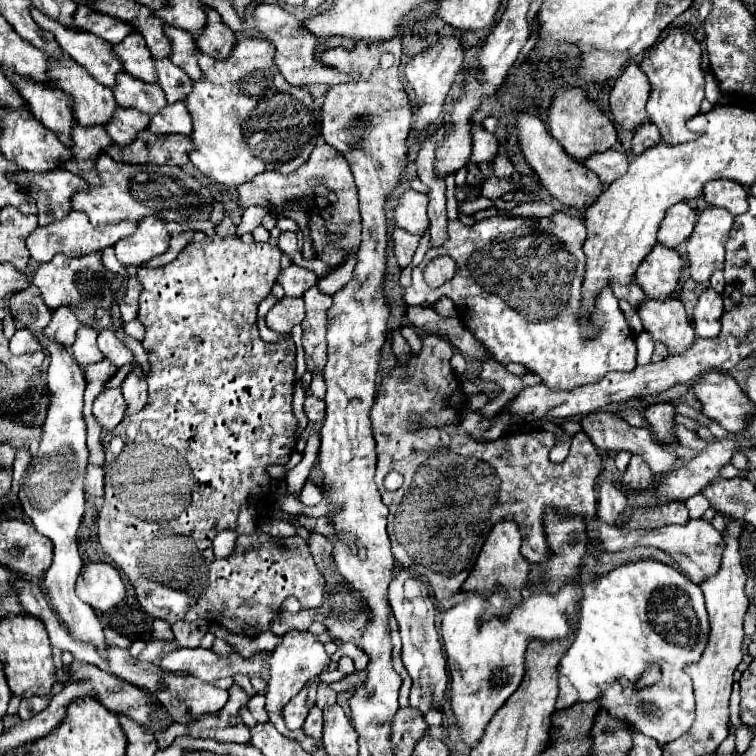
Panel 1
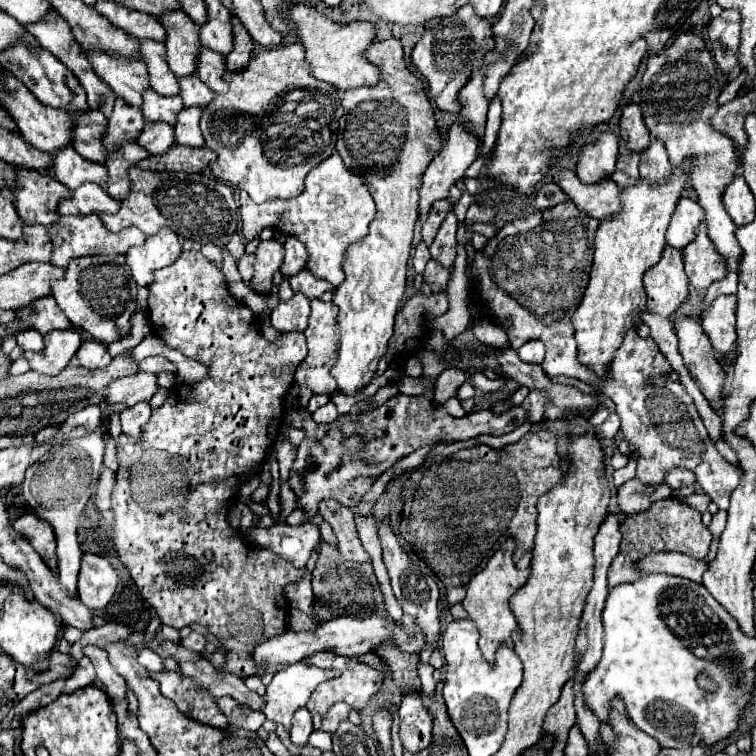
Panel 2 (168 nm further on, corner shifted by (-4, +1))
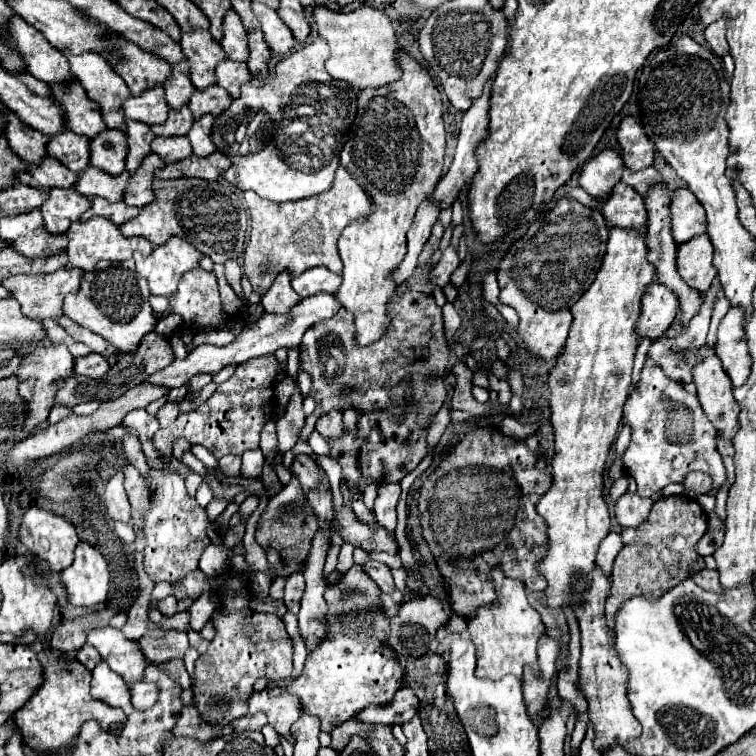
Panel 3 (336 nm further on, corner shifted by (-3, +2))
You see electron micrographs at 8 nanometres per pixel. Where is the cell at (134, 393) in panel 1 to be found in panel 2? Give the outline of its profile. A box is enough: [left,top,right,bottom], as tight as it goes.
[120,403,150,439]

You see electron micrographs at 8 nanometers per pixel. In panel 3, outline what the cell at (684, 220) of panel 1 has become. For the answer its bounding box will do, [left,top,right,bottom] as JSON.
[671,188,705,244]

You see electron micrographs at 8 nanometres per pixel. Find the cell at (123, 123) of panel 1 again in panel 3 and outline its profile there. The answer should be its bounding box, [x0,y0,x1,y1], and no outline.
[151,136,191,164]

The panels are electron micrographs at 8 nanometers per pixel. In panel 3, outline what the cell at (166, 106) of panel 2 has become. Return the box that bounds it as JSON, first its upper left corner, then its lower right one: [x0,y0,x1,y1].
[151,106,193,136]

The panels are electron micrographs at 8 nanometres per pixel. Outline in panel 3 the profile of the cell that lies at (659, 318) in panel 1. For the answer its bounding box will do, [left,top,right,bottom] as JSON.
[693,344,737,440]

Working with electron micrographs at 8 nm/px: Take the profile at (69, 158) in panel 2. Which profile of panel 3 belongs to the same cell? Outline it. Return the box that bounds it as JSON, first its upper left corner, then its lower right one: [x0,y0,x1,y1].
[75,166,129,202]

